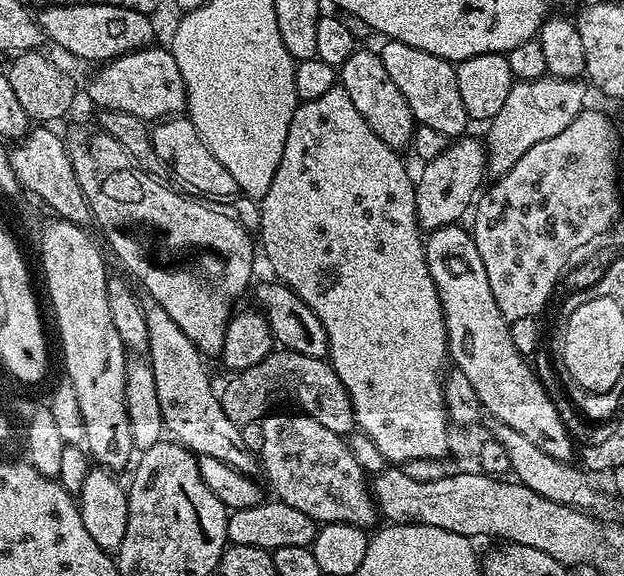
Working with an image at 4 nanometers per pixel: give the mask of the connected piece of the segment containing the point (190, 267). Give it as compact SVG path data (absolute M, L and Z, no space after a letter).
M74 127L70 135L65 136L65 141L72 157L72 169L76 169L76 181L80 181L80 193L84 193L88 201L93 222L98 222L102 230L101 238L110 242L119 261L127 267L125 270L137 280L140 287L142 282L141 290L146 290L145 294L156 300L164 313L168 313L168 317L172 317L172 321L184 329L186 336L196 344L203 356L221 356L226 326L230 324L232 314L230 306L234 299L245 293L254 275L256 243L250 240L253 239L251 232L232 216L220 213L217 206L201 198L191 197L181 190L178 192L165 187L161 178L149 175L136 160L128 157L124 145L120 145L116 137L97 134L90 135L86 127Z

